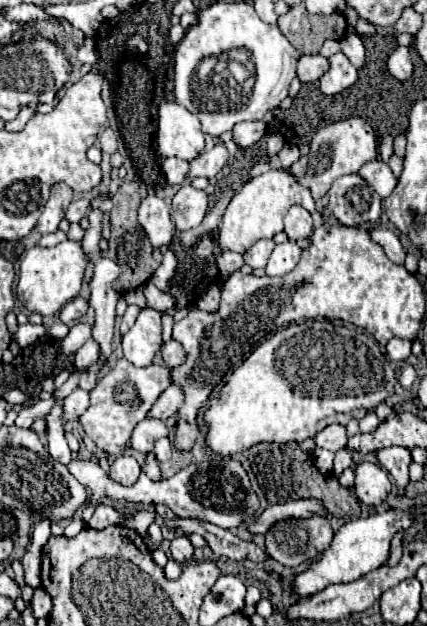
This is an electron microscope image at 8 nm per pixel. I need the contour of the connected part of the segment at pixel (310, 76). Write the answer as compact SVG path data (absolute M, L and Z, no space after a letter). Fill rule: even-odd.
M300 56L296 74L300 82L316 82L328 70L328 60L324 56Z

